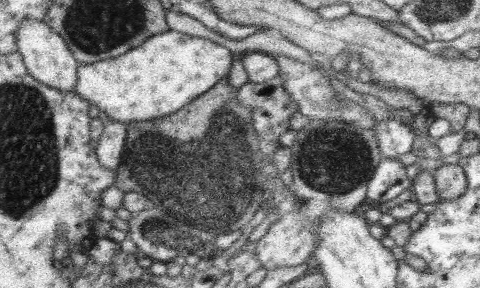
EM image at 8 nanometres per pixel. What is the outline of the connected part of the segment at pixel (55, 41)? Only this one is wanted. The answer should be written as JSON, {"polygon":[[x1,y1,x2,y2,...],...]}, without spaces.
{"polygon":[[23,21,18,30,17,38,18,53,22,56,29,76,60,92,76,93,79,63,66,47,64,40,58,34,55,34,46,22]]}

